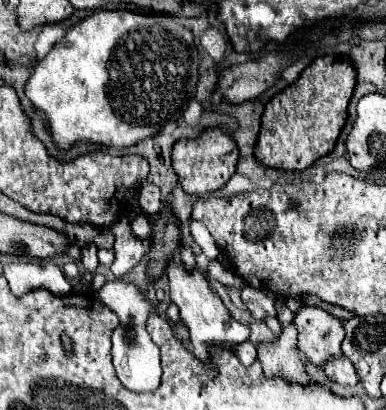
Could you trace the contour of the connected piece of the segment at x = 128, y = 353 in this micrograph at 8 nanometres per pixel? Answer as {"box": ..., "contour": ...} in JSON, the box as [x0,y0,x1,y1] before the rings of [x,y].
{"box":[96,280,162,392],"contour":[[[124,280],[106,282],[96,292],[96,298],[102,300],[104,304],[108,304],[108,308],[120,320],[120,324],[112,332],[112,362],[114,362],[120,382],[134,392],[156,390],[160,386],[162,368],[160,368],[158,346],[152,342],[152,338],[146,332],[146,318],[150,316],[150,312],[158,312],[158,308],[154,306],[154,302],[148,300],[148,296],[136,284],[124,282]]]}

